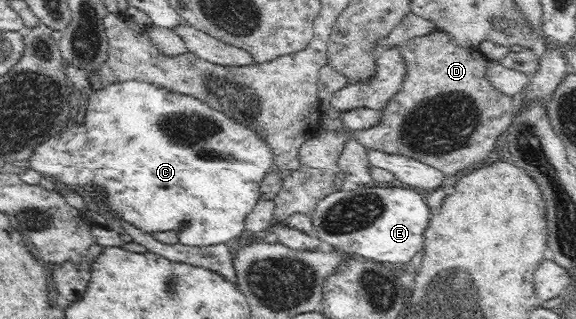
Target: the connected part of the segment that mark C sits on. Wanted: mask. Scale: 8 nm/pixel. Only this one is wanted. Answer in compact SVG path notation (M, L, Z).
M133 80L116 82L99 92L95 110L89 106L87 126L71 126L67 134L37 146L31 172L21 174L21 179L39 185L37 178L41 174L51 174L71 186L97 183L107 191L115 210L138 229L151 234L173 230L178 234L179 243L203 248L225 244L241 236L246 229L247 216L260 201L259 186L274 169L274 156L257 132L203 101L146 81Z

